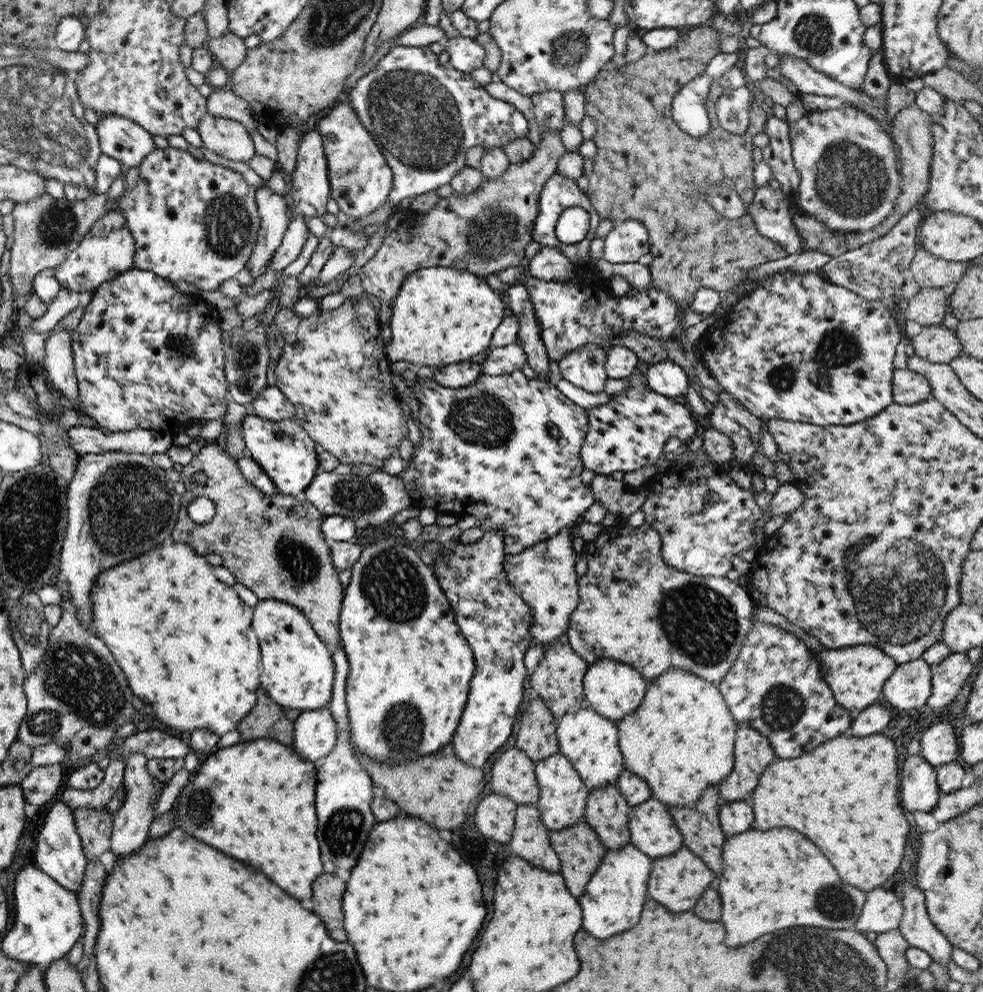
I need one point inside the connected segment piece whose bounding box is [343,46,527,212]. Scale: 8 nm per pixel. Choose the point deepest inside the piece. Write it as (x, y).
(423, 117)

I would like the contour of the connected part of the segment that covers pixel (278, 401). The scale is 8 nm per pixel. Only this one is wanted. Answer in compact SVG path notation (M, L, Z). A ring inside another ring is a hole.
M266 386L261 389L259 395L255 397L255 401L249 405L248 410L259 418L273 422L279 419L291 419L294 413L293 406L275 386Z

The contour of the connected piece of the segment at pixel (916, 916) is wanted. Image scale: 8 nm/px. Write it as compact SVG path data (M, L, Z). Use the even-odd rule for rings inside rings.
M909 883L906 885L907 891L899 898L903 912L898 931L909 947L926 952L932 962L946 967L950 960L952 946L929 920L923 893L915 885L910 886Z

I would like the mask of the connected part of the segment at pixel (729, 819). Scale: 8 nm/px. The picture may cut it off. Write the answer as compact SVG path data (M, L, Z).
M739 799L721 803L718 821L726 837L745 832L753 822L749 802L745 799Z

